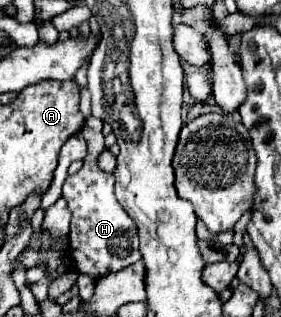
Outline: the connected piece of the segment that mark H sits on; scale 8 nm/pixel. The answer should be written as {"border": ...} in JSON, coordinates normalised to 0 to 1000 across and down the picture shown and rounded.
{"border":[[[313,372],[292,404],[292,429],[313,448],[313,492],[299,498],[299,524],[270,549],[235,562],[228,599],[221,599],[221,618],[242,637],[242,656],[256,669],[242,789],[278,858],[306,858],[342,877],[363,877],[384,858],[413,858],[491,826],[505,808],[491,795],[484,707],[441,669],[441,656],[413,637],[399,549],[377,549],[342,517],[349,486],[370,473],[363,379]]]}

